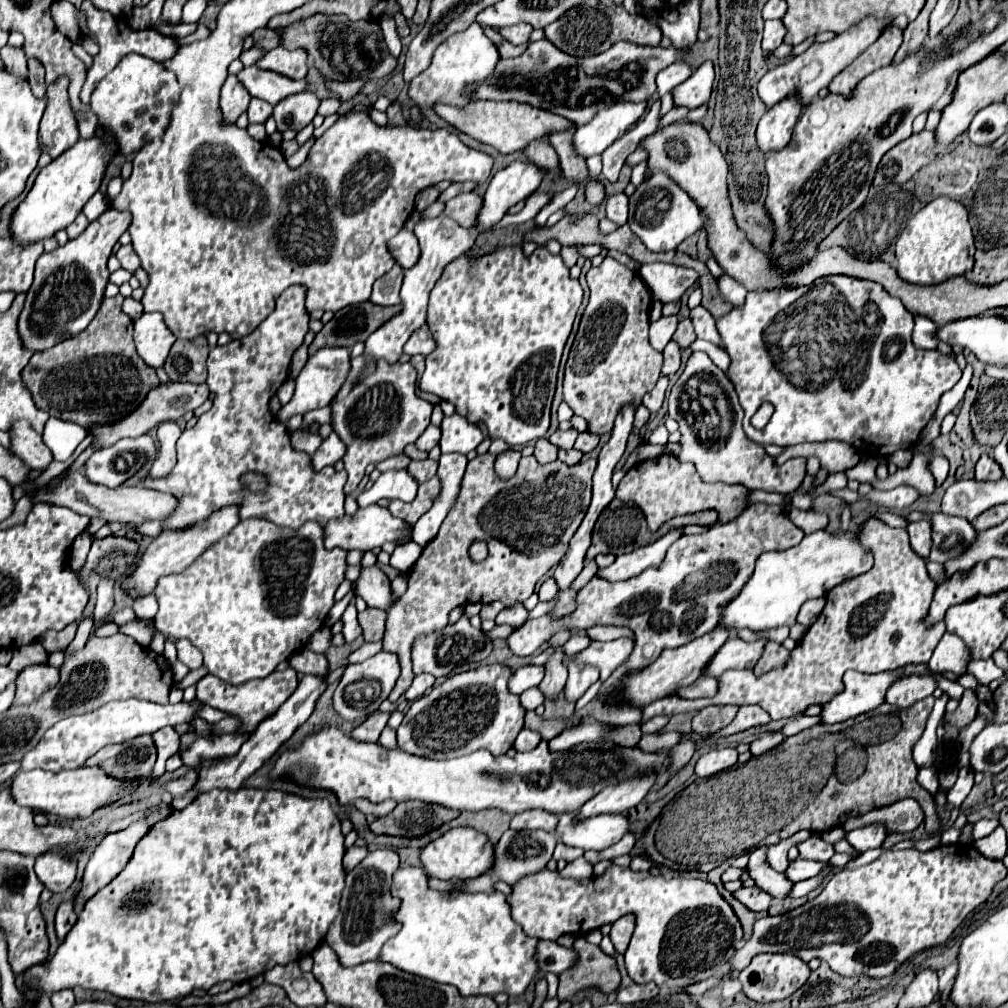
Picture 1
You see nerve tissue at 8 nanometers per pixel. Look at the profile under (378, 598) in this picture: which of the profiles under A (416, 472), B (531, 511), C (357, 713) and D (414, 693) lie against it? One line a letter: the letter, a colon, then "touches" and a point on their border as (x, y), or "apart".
A: apart
B: touches (392, 605)
C: apart
D: apart

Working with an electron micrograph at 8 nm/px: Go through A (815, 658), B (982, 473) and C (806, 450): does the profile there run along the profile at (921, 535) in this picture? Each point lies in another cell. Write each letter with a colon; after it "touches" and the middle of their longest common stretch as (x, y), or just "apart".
A: touches (912, 547)
B: apart
C: apart

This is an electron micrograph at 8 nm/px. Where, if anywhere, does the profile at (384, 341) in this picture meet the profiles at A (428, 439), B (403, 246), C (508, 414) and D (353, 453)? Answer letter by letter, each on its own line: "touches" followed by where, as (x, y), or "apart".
A: apart
B: touches (419, 251)
C: touches (436, 281)
D: touches (376, 366)

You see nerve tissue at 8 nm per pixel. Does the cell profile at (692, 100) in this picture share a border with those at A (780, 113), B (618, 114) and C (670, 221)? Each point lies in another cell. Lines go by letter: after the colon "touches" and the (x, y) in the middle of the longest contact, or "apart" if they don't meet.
A: apart
B: apart
C: apart

